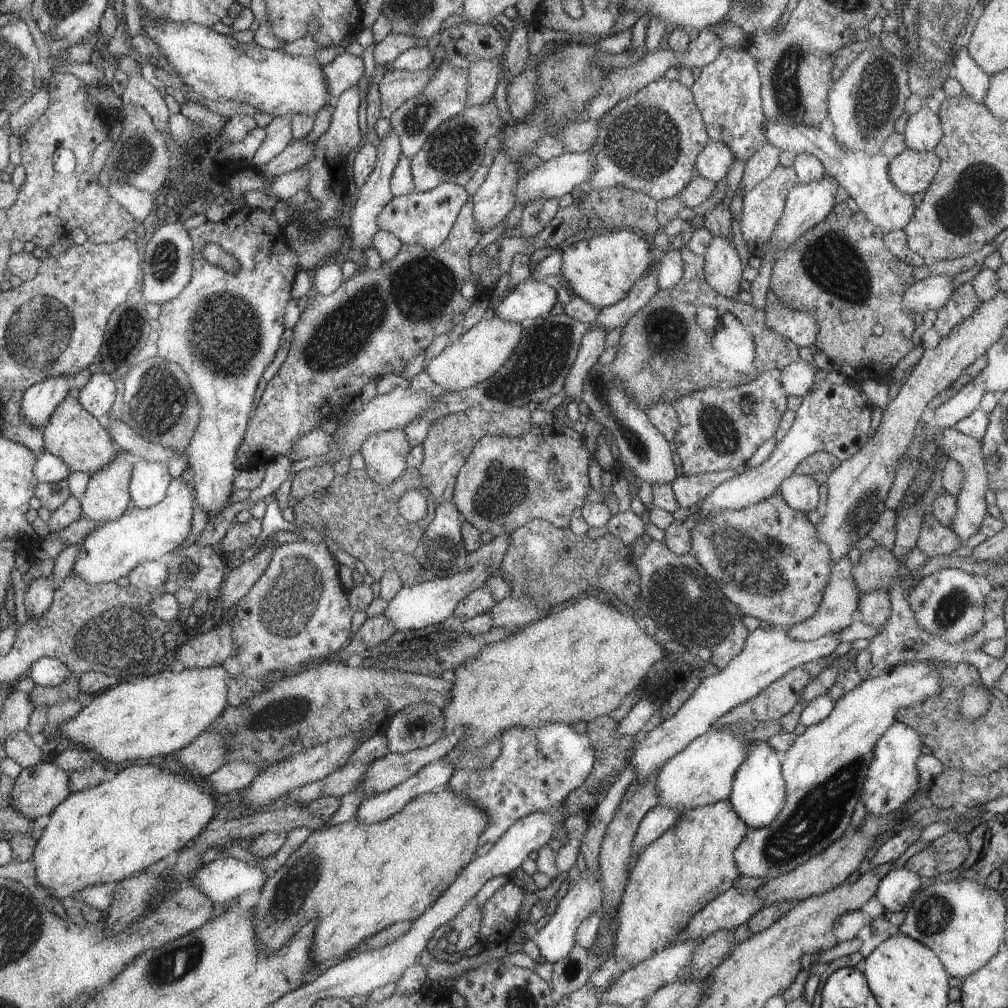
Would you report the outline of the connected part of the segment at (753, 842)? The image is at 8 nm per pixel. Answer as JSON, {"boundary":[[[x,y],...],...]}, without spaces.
{"boundary":[[[924,661],[898,664],[877,677],[862,681],[851,691],[846,691],[825,719],[809,726],[802,735],[797,736],[782,759],[783,779],[787,787],[786,802],[774,821],[768,826],[750,829],[742,844],[735,850],[739,874],[770,880],[790,873],[846,834],[854,807],[863,792],[864,781],[867,780],[868,765],[873,761],[875,744],[887,728],[893,725],[897,710],[924,702],[940,692],[939,676],[937,667]]]}

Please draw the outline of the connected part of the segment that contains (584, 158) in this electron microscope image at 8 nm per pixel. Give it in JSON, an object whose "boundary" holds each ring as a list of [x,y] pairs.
{"boundary":[[[592,151],[562,153],[559,157],[542,162],[540,166],[520,177],[519,184],[515,190],[516,204],[525,205],[533,200],[559,199],[564,194],[572,193],[576,187],[589,181],[594,171],[595,156]]]}

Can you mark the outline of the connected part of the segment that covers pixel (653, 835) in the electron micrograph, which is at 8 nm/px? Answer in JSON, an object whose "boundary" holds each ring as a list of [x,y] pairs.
{"boundary":[[[656,806],[646,813],[646,816],[640,821],[634,840],[632,841],[633,855],[638,856],[644,848],[652,844],[659,836],[662,836],[666,830],[676,824],[680,809],[670,807]]]}

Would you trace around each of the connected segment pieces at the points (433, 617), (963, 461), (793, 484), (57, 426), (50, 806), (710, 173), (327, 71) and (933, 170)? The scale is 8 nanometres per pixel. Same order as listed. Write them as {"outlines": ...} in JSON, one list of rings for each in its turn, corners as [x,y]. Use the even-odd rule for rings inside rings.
{"outlines":[[[[482,563],[473,566],[466,572],[451,577],[436,577],[432,581],[422,581],[417,585],[403,587],[388,601],[384,611],[385,617],[394,625],[396,632],[406,630],[420,630],[427,626],[440,625],[452,616],[455,606],[473,590],[485,585],[486,580],[492,576],[486,565]]],[[[954,427],[940,429],[935,436],[934,442],[948,459],[958,462],[964,471],[961,491],[957,496],[957,513],[951,529],[961,538],[961,544],[965,545],[965,540],[970,538],[980,528],[980,523],[988,514],[984,496],[986,490],[989,489],[989,474],[985,469],[985,458],[982,450],[983,442],[973,436],[958,432]]],[[[795,472],[783,482],[778,494],[794,510],[803,513],[810,513],[816,509],[820,502],[820,484],[811,478],[810,475],[797,475]]],[[[68,396],[62,401],[50,415],[48,424],[43,428],[43,438],[46,444],[44,452],[61,458],[72,470],[72,472],[88,472],[94,474],[98,469],[103,469],[113,461],[118,454],[116,446],[112,444],[108,432],[98,424],[88,411],[80,406],[79,399]]],[[[56,763],[26,767],[15,778],[10,806],[30,821],[54,812],[71,792],[70,774]]],[[[712,141],[696,161],[696,170],[699,170],[700,176],[709,181],[718,182],[728,174],[730,166],[735,160],[735,154],[732,154],[726,143]]],[[[345,50],[323,67],[323,75],[327,80],[328,92],[334,97],[339,97],[345,90],[358,85],[364,74],[364,61]]],[[[906,149],[890,160],[892,184],[904,194],[925,192],[938,176],[942,160],[934,151]]]]}

